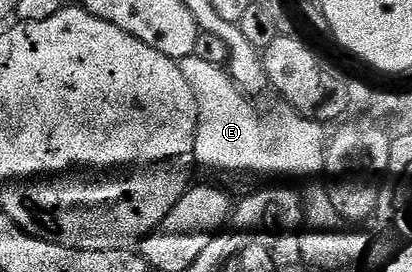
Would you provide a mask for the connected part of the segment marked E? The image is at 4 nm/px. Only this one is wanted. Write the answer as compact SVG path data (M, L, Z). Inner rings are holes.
M197 57L178 59L181 76L189 80L197 100L197 132L195 133L195 160L207 170L224 170L227 174L288 174L291 178L307 178L310 174L324 173L327 164L328 139L323 138L324 123L304 118L294 110L284 109L280 118L262 118L255 111L250 97L240 90L230 73L222 65Z

